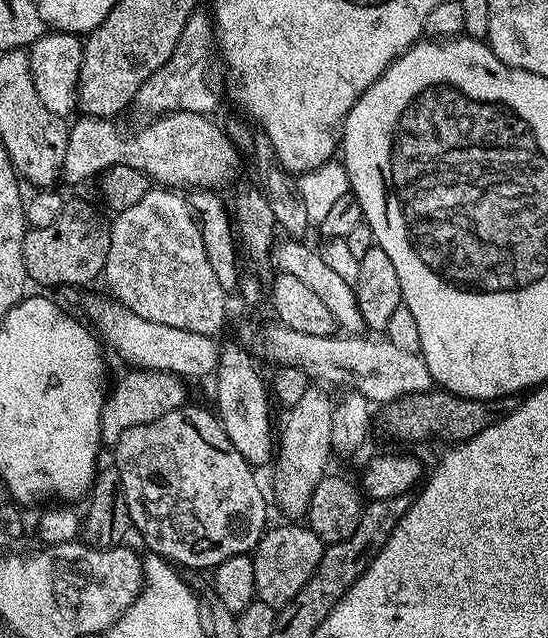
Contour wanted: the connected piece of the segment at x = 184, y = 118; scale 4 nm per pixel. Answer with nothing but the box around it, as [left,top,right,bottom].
[63,112,241,190]

